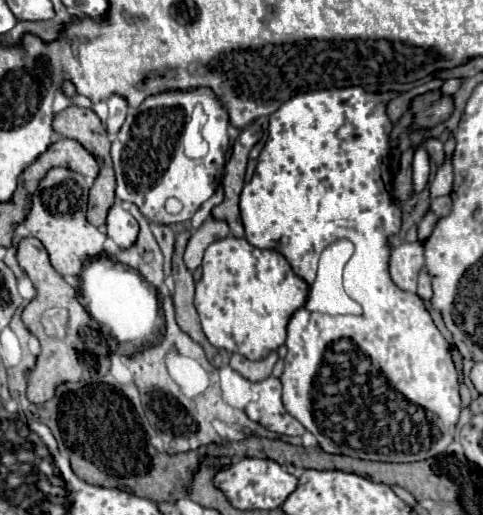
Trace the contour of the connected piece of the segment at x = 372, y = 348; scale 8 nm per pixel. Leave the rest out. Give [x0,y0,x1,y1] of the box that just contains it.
[240,86,460,462]

